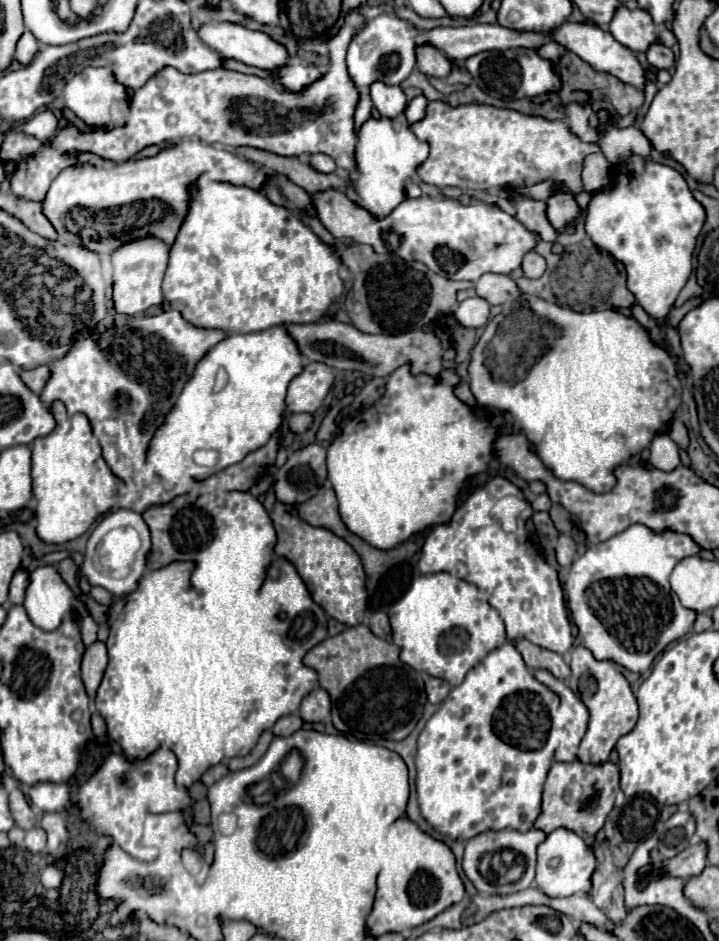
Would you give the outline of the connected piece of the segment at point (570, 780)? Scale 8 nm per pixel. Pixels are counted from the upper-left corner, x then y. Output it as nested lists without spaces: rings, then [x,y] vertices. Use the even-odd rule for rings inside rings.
[[[580,761],[552,763],[542,793],[542,813],[536,819],[534,827],[544,831],[546,835],[558,827],[564,827],[568,831],[574,831],[576,835],[582,835],[586,841],[592,841],[594,835],[604,827],[604,821],[614,807],[614,797],[618,789],[620,789],[620,771],[612,763],[598,765],[598,771],[596,765],[586,765]]]

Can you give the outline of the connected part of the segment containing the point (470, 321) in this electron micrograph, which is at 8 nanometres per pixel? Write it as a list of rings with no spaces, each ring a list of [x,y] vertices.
[[[470,297],[458,303],[456,311],[452,313],[456,325],[466,329],[480,329],[486,327],[490,317],[490,305],[482,297]]]

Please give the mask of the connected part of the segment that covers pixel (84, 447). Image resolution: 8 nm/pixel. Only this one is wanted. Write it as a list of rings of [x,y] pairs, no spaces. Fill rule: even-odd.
[[[52,401],[48,409],[56,419],[56,429],[48,437],[38,437],[32,443],[32,495],[36,499],[38,521],[36,535],[44,543],[68,543],[84,535],[96,519],[116,505],[124,483],[104,461],[102,447],[84,415],[68,415],[62,401]]]

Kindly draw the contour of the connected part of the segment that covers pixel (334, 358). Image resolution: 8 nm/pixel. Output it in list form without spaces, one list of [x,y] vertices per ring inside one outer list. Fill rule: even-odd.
[[[320,321],[304,325],[284,325],[288,335],[296,341],[300,355],[306,361],[322,361],[334,369],[352,369],[370,373],[372,377],[388,377],[394,369],[404,363],[412,365],[412,373],[430,373],[438,375],[442,369],[442,345],[434,333],[424,329],[414,329],[402,335],[370,335],[358,331],[350,323],[338,321]]]

